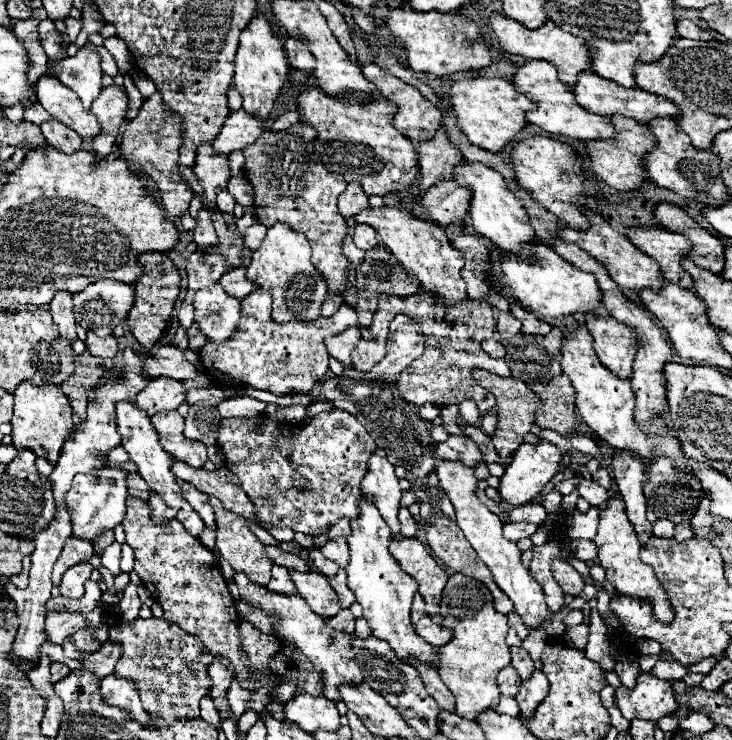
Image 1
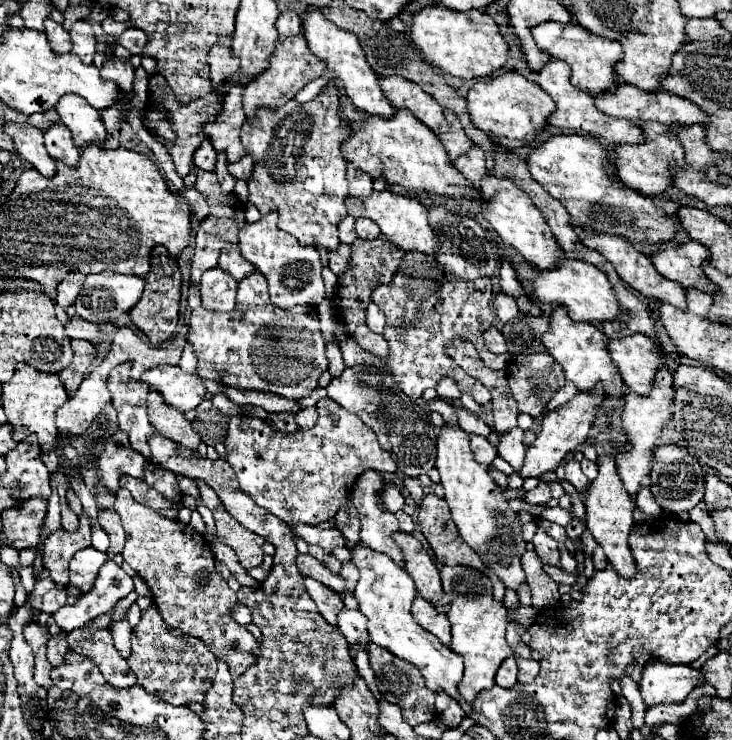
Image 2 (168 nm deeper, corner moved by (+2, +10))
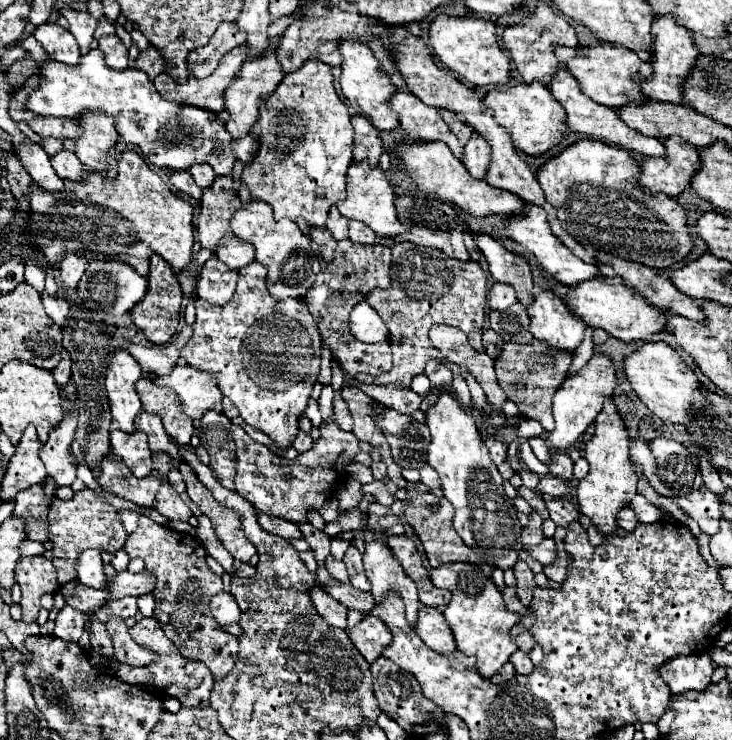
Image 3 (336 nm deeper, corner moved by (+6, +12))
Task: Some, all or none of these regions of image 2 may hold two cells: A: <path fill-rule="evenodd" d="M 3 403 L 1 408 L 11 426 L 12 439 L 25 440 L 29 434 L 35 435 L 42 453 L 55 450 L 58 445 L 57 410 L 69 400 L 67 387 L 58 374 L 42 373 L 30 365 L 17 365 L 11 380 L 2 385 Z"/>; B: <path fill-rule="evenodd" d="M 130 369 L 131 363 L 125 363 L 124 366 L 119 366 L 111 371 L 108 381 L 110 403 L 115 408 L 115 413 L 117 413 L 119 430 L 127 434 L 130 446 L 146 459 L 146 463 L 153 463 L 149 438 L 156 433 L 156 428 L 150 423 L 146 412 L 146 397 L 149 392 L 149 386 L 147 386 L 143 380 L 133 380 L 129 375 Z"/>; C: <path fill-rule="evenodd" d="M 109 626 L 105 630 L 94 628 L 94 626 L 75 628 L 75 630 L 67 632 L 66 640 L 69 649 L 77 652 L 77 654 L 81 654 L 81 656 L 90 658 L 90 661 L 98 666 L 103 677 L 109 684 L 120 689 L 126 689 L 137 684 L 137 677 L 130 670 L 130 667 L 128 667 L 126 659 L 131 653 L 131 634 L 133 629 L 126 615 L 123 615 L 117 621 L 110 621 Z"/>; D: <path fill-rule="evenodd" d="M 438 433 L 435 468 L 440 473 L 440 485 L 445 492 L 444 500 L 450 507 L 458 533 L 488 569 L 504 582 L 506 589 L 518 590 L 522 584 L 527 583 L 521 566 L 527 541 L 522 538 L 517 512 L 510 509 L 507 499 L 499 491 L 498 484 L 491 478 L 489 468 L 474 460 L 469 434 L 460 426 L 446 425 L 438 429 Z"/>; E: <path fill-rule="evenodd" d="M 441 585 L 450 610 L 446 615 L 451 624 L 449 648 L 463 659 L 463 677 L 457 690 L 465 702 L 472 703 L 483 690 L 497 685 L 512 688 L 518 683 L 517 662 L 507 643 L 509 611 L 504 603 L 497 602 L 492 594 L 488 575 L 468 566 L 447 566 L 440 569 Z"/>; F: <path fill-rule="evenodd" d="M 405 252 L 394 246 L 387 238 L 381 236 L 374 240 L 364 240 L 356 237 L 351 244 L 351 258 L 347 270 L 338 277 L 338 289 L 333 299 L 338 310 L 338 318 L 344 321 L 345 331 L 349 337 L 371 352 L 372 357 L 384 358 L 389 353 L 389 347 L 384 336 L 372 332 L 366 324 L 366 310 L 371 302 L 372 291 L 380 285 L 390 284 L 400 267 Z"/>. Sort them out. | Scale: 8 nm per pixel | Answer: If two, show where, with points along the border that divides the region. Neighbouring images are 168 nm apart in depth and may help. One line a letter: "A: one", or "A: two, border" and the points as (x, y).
A: one
B: one
C: two, border (107, 628), (111, 635), (113, 646), (125, 658)
D: one
E: two, border (513, 655), (510, 655), (497, 668), (494, 676), (495, 684)
F: one

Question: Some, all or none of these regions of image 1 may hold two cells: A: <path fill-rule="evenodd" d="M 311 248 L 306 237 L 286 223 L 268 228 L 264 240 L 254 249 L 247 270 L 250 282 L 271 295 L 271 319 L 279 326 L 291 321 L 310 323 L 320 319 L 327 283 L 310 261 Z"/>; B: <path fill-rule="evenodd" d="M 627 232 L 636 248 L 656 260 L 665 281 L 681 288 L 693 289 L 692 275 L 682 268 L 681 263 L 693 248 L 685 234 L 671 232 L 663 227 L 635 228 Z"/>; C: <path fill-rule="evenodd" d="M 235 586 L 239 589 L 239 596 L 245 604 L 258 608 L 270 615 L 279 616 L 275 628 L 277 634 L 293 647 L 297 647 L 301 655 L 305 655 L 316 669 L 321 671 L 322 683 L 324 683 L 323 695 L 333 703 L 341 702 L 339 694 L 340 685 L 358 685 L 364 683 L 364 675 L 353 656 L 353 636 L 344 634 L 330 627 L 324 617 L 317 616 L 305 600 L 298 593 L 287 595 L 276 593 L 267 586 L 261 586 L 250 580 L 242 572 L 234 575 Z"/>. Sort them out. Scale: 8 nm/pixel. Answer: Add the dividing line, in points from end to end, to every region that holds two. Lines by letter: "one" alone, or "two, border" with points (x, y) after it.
A: one
B: one
C: one

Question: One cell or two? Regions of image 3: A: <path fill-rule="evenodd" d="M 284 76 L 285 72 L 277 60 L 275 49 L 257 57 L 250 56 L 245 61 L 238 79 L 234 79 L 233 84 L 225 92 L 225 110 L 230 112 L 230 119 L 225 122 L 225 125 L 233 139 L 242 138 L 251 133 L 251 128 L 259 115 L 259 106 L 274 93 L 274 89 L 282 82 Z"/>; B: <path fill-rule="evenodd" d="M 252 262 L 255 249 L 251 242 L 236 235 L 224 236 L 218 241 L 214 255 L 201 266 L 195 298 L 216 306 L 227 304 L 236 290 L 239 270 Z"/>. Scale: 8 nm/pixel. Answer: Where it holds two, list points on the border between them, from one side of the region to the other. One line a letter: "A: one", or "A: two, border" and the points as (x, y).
A: one
B: two, border (214, 255), (230, 267), (238, 270)

